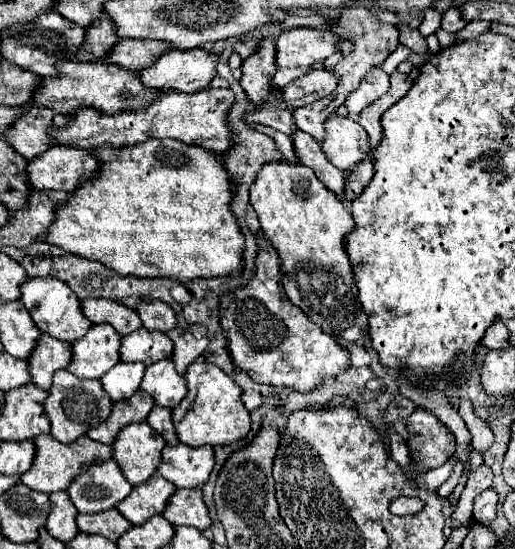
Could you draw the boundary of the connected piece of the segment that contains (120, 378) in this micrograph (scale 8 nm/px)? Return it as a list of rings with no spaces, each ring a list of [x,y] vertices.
[[[119,361],[115,367],[111,367],[111,371],[107,371],[101,377],[101,385],[113,401],[129,399],[129,395],[133,395],[133,391],[139,389],[143,373],[145,373],[143,363],[123,363],[123,361]]]

